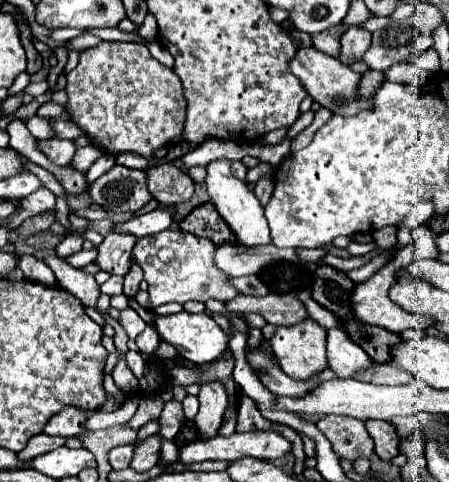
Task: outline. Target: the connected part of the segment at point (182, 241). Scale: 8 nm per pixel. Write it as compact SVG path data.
M177 226L153 236L139 238L132 254L139 262L145 280L149 282L149 304L151 308L157 308L167 302L179 302L185 304L187 300L199 300L205 302L207 298L215 298L219 302L231 300L237 296L237 290L227 284L229 276L225 276L213 262L215 244L205 238L191 236L187 232L181 232Z

